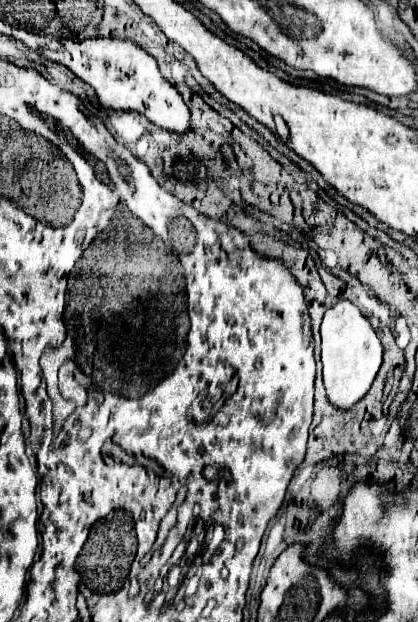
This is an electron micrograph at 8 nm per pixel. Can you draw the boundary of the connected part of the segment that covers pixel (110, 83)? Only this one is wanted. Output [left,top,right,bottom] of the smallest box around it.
[42,36,190,134]

